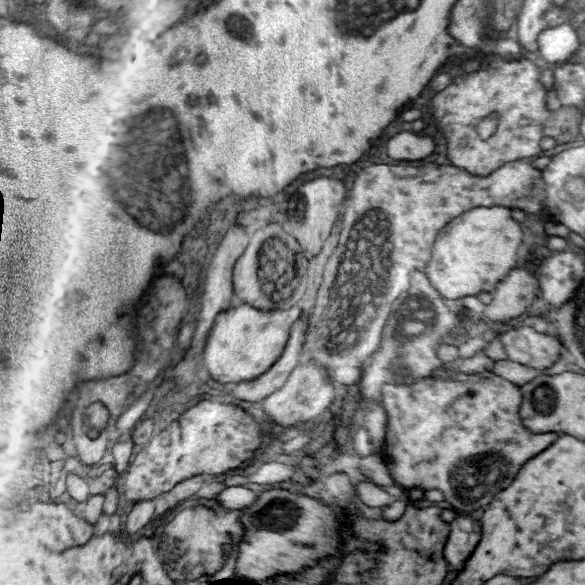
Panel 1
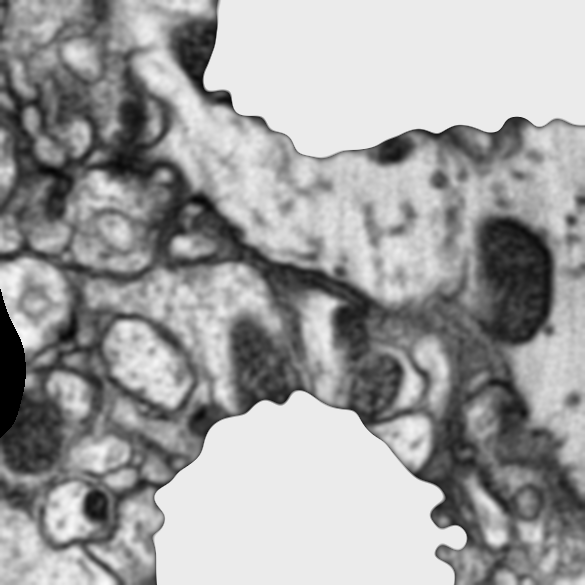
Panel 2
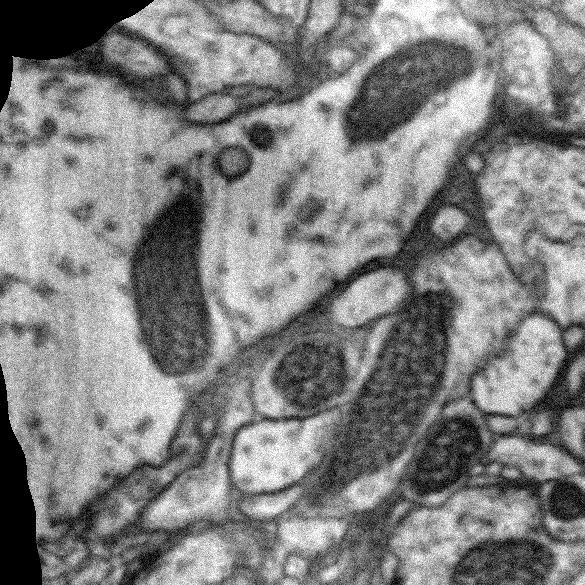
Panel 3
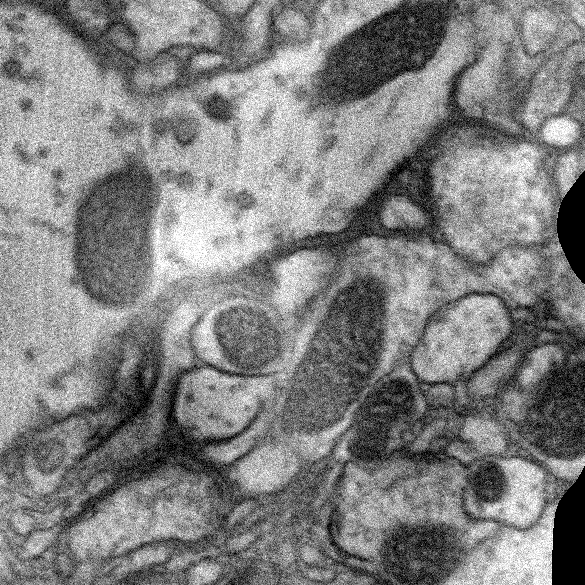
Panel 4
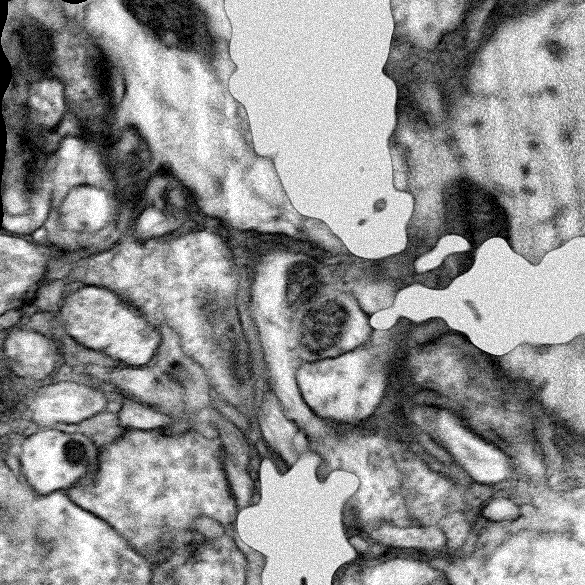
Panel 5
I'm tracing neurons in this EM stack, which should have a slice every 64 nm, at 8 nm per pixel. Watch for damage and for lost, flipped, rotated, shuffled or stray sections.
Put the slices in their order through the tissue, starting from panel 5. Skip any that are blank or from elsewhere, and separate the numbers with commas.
5, 2, 1, 4, 3

